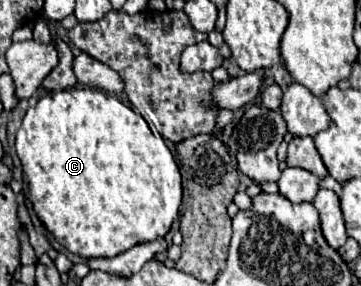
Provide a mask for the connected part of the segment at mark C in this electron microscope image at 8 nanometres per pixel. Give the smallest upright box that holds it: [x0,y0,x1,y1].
[16,88,182,258]

